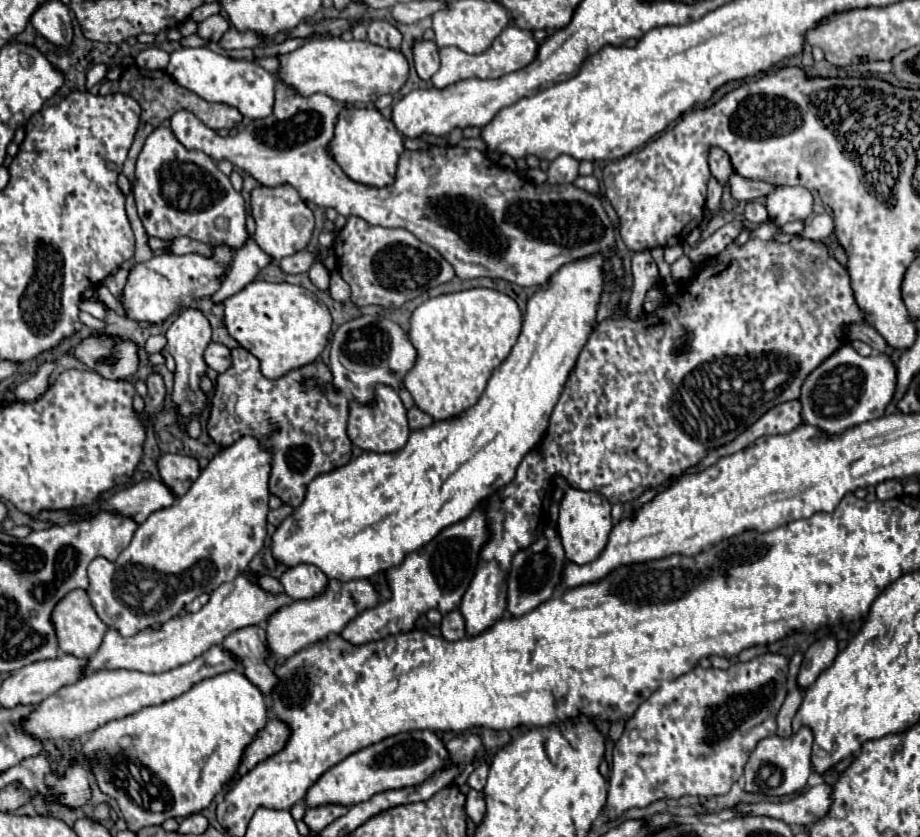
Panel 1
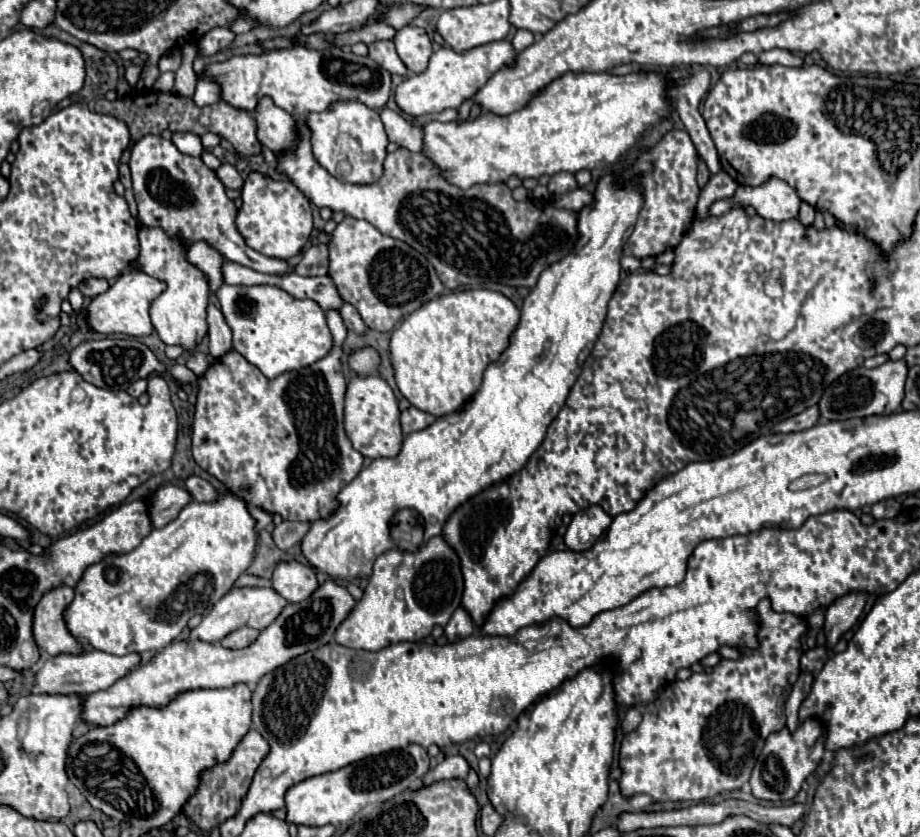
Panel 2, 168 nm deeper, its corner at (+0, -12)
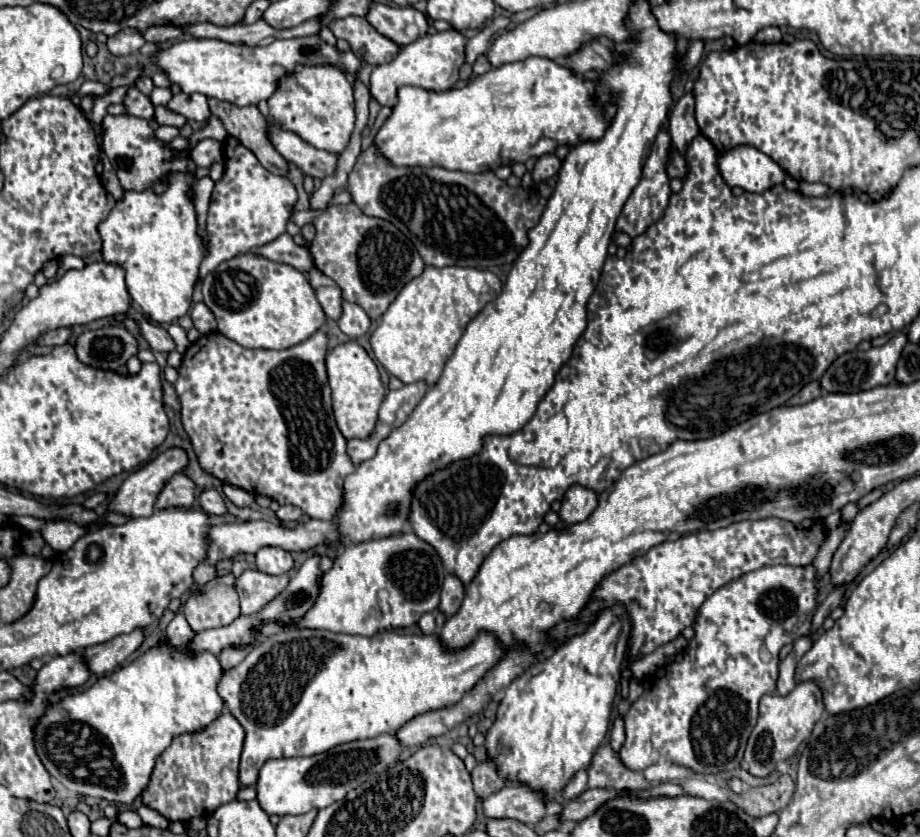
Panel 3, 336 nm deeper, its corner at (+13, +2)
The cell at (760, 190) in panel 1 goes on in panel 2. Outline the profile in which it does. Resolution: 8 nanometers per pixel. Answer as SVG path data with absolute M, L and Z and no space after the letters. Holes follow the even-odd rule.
M720 170L718 174L710 176L708 186L700 192L698 198L698 208L696 208L696 218L698 220L706 220L710 218L710 206L716 200L724 200L724 198L732 198L734 190L738 190L738 182L734 182L724 170Z

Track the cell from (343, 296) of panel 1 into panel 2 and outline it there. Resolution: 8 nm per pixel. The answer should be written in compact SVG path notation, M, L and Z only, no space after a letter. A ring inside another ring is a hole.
M342 304L340 306L340 316L342 316L342 320L344 320L344 324L346 324L346 328L348 330L354 330L354 332L364 332L364 328L366 328L366 324L362 322L362 318L360 318L360 314L356 312L356 308L354 306L350 306L350 304Z

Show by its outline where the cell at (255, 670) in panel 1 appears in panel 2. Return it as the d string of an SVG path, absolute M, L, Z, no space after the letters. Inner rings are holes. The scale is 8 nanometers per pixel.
M238 628L238 630L234 630L232 634L228 634L220 644L224 646L224 648L232 648L232 650L238 650L238 648L246 648L246 646L250 646L256 638L258 638L258 630L254 630L254 628Z

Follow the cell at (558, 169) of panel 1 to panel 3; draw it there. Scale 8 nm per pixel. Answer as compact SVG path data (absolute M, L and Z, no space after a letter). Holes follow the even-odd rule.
M549 154L549 156L541 156L533 168L533 180L535 182L543 182L543 180L549 180L553 178L561 168L561 160L555 156L555 154Z

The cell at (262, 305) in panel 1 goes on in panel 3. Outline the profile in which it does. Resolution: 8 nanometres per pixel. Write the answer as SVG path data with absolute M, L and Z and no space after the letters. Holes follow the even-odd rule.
M245 252L235 256L233 260L225 260L219 264L215 272L211 272L203 280L203 302L215 314L217 330L241 344L243 348L263 348L263 350L285 350L315 334L327 320L313 286L309 284L303 272L289 268L289 264L277 264L273 260L265 260L255 252Z

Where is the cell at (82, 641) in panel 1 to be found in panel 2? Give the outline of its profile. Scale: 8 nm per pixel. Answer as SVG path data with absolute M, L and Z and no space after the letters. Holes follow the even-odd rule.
M60 586L44 594L34 612L34 638L40 650L50 656L58 654L82 654L84 646L78 638L70 638L70 630L66 630L64 612L66 606L74 600L74 590L68 586Z

